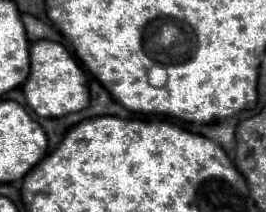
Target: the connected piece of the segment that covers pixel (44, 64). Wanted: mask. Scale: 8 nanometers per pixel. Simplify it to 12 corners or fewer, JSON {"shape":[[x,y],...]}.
{"shape":[[50,39],[30,47],[24,85],[40,117],[88,105],[84,71]]}

